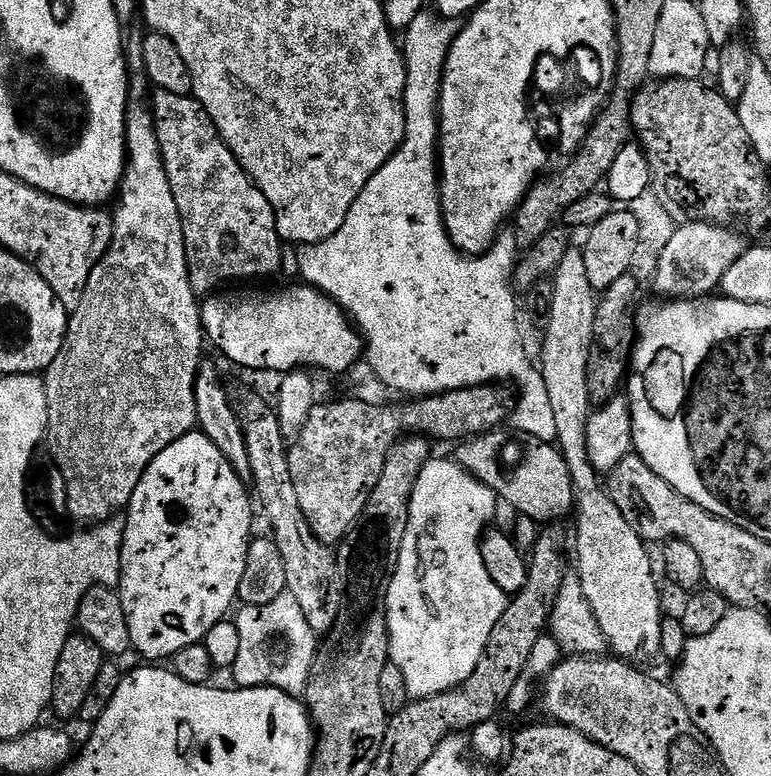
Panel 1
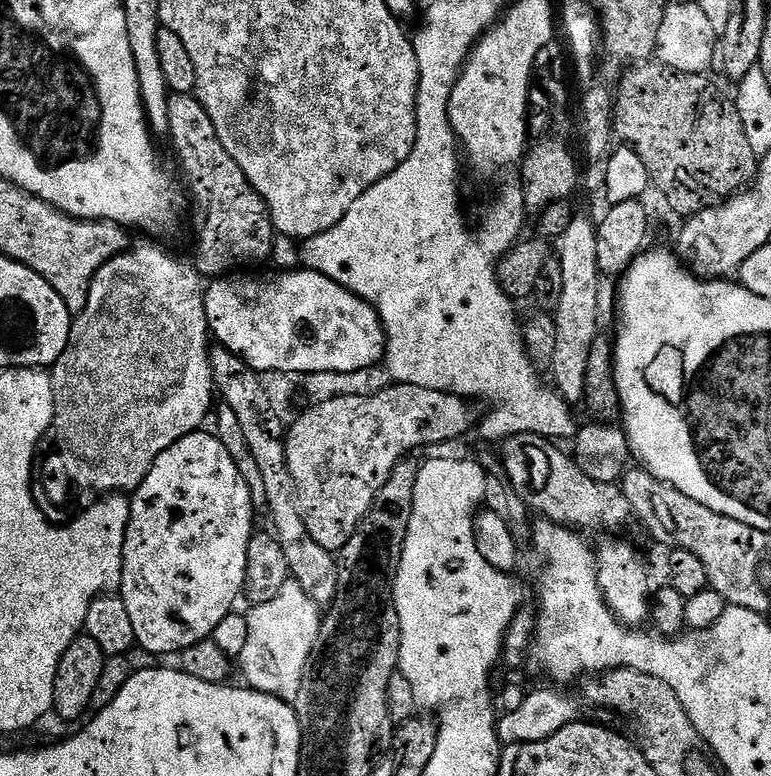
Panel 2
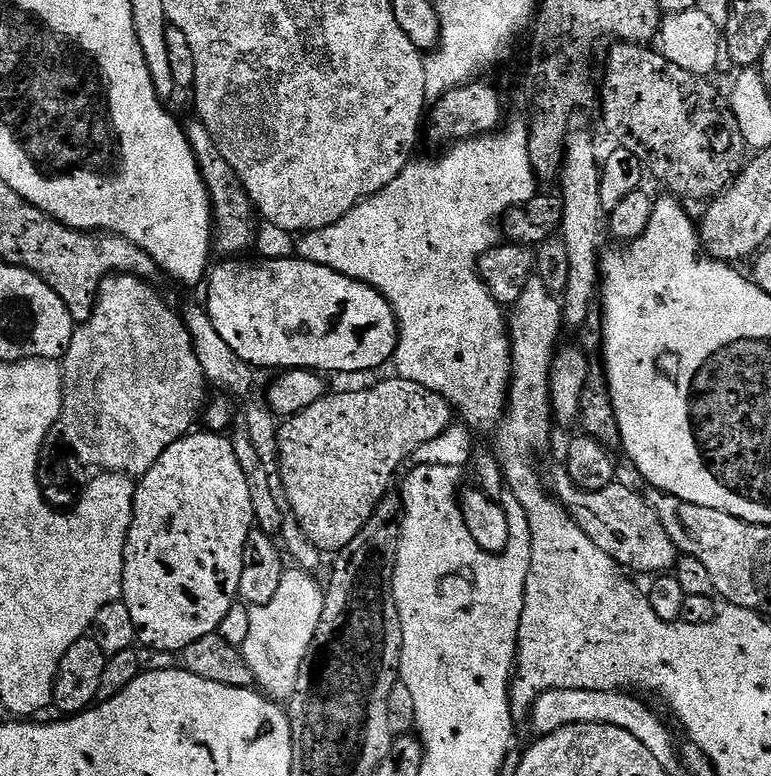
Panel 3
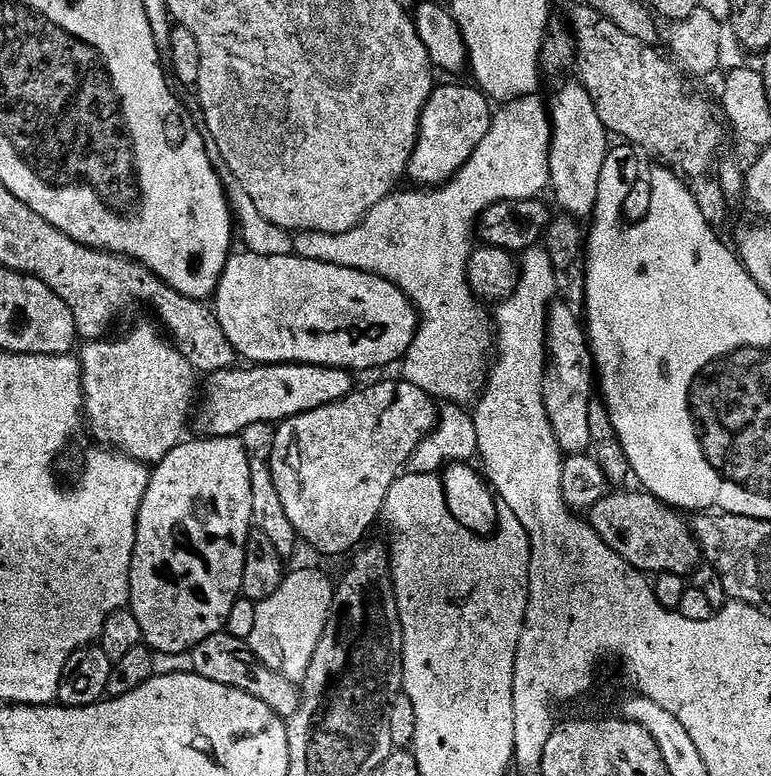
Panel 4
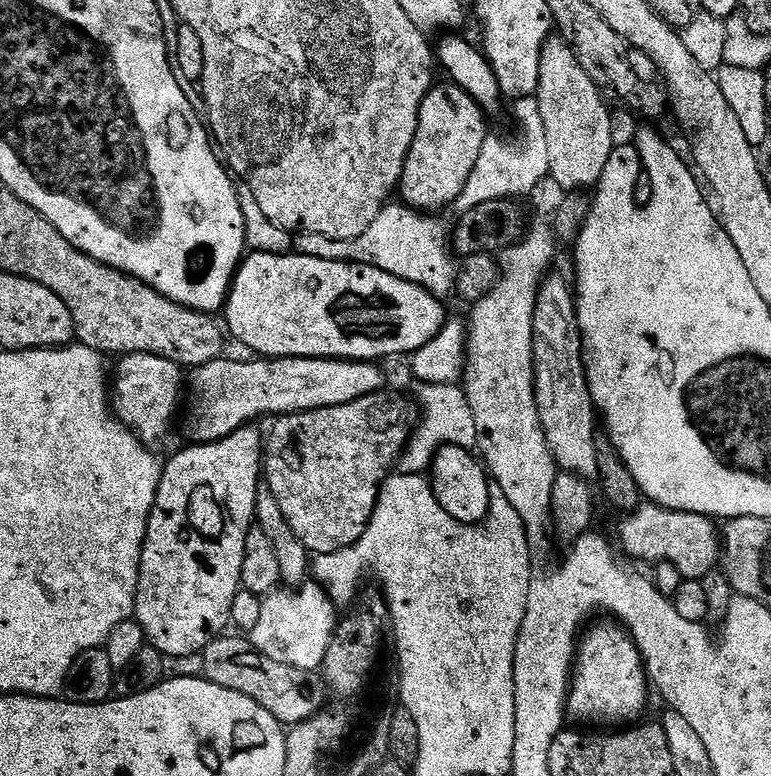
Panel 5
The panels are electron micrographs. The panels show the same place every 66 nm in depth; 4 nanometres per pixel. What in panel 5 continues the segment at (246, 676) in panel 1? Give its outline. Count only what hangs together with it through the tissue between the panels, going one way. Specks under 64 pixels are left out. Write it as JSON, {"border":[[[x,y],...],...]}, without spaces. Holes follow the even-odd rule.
{"border":[[[305,582],[295,590],[277,590],[263,597],[262,615],[250,634],[250,644],[275,662],[301,668],[304,672],[323,669],[326,650],[338,623],[337,605],[315,582]]]}

